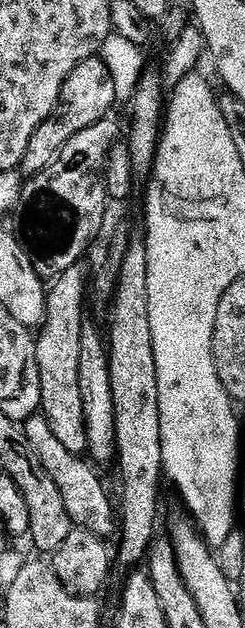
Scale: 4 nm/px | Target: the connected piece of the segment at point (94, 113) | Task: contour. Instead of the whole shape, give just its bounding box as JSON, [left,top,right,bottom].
[21,56,116,176]

